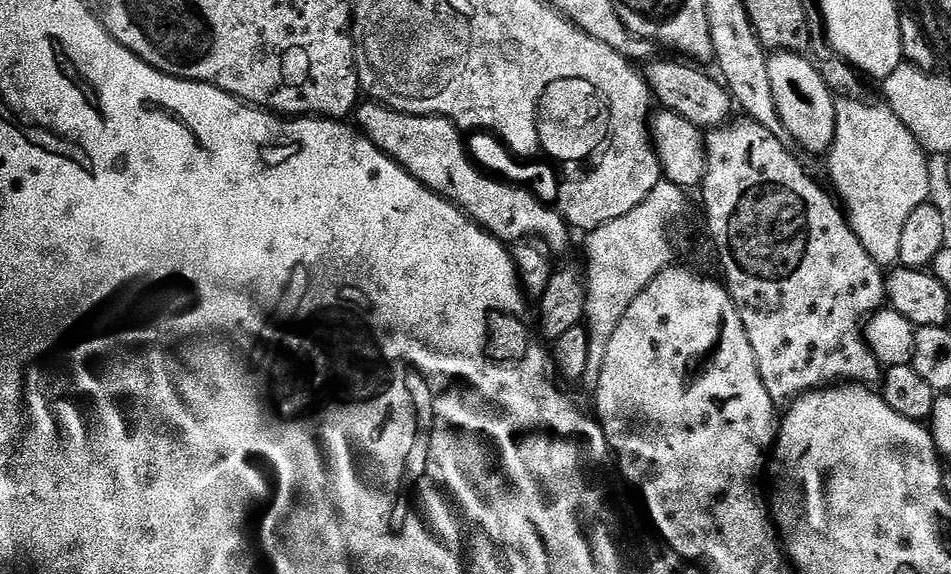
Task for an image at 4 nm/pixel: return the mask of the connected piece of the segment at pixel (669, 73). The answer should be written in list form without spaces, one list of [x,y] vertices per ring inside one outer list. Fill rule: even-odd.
[[[657,58],[645,67],[648,69],[643,69],[642,75],[647,80],[648,87],[652,89],[655,103],[661,109],[682,114],[686,122],[694,122],[694,126],[701,130],[721,128],[723,124],[729,123],[734,116],[734,101],[727,87],[715,75],[707,76],[700,69],[703,67],[692,62],[676,60]]]

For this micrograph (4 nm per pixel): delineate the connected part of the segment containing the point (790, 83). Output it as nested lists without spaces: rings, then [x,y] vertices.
[[[778,52],[769,55],[770,86],[774,86],[774,102],[778,102],[778,114],[782,118],[786,130],[790,130],[790,134],[794,134],[797,145],[801,149],[804,147],[808,152],[824,154],[829,151],[835,140],[835,102],[837,97],[826,86],[819,67],[815,63],[811,64],[807,60],[808,58],[807,55],[798,52]]]

